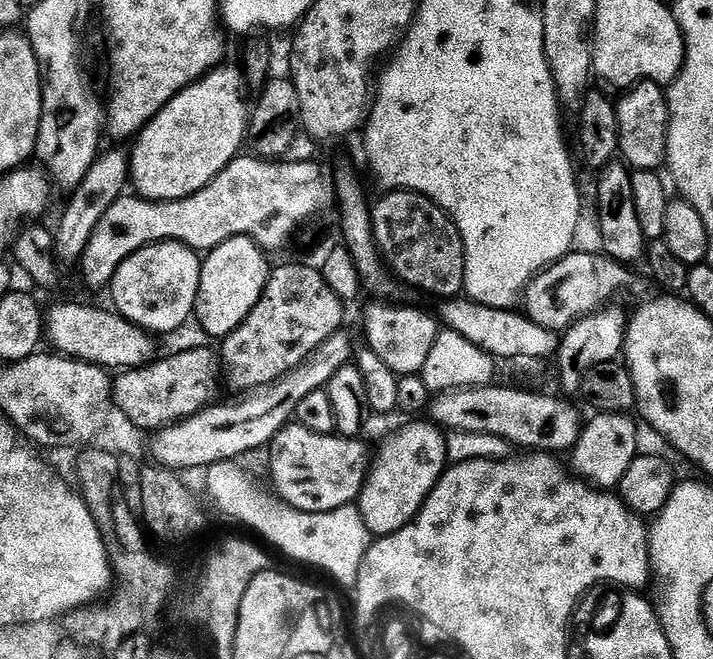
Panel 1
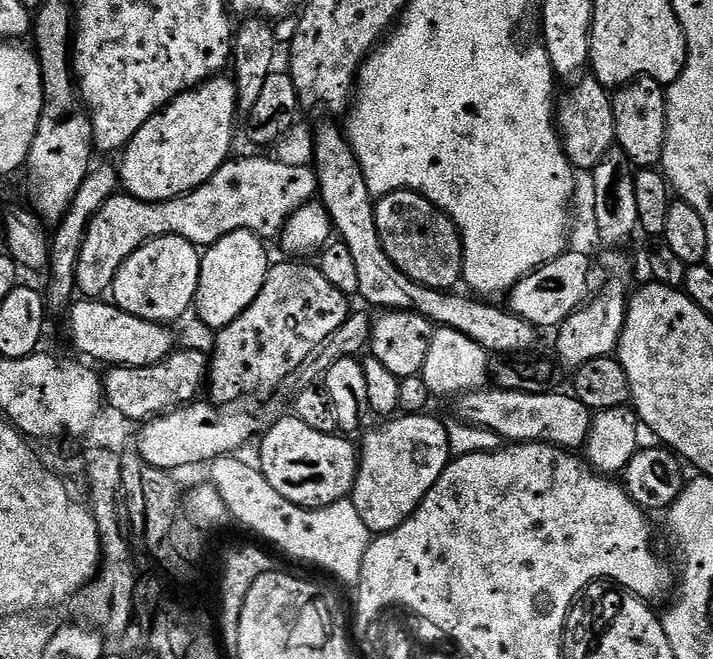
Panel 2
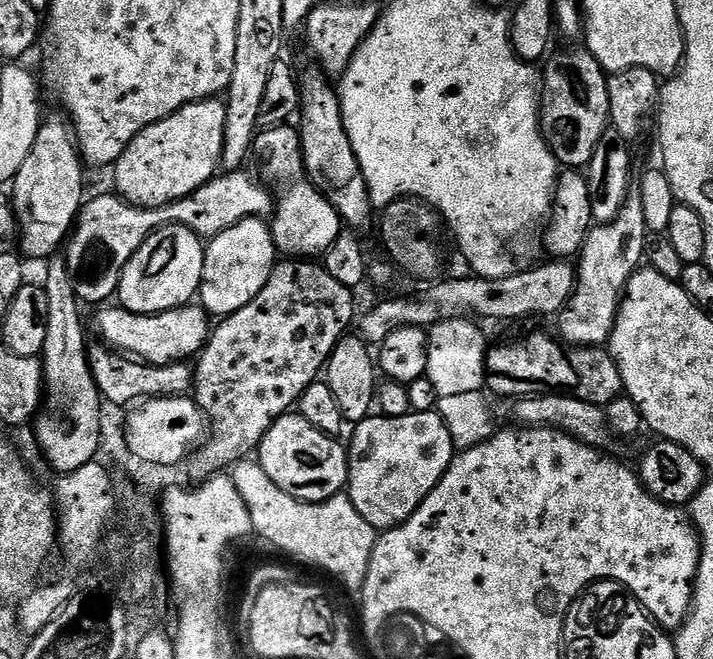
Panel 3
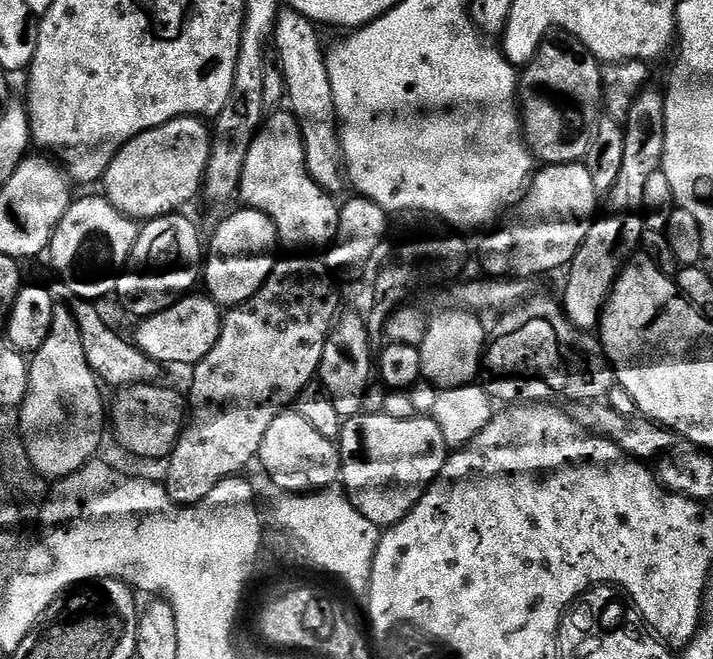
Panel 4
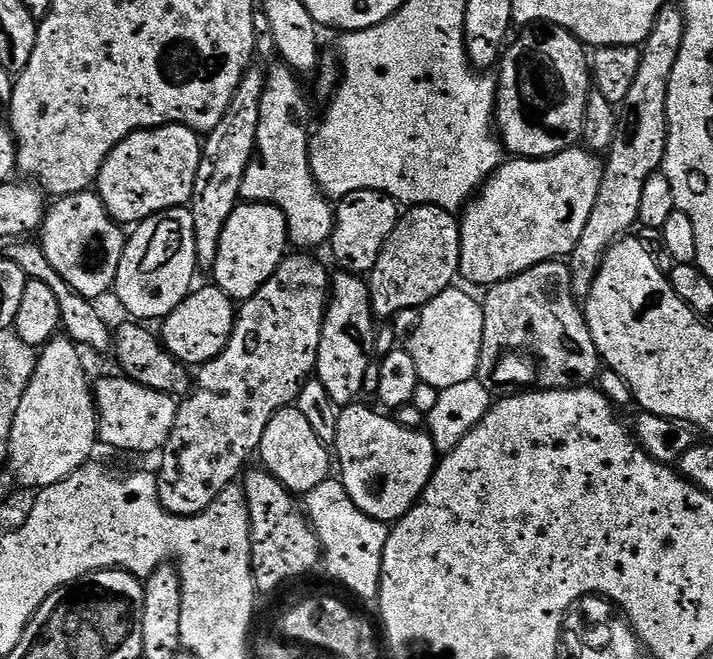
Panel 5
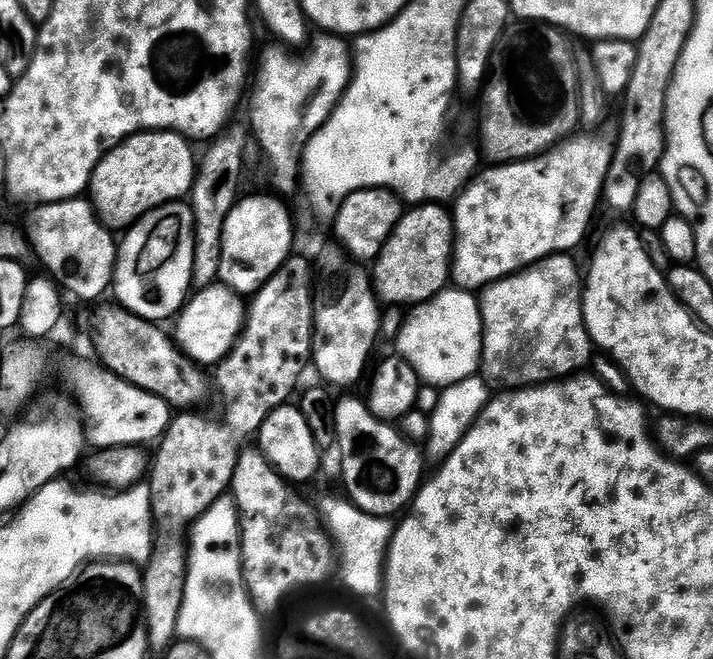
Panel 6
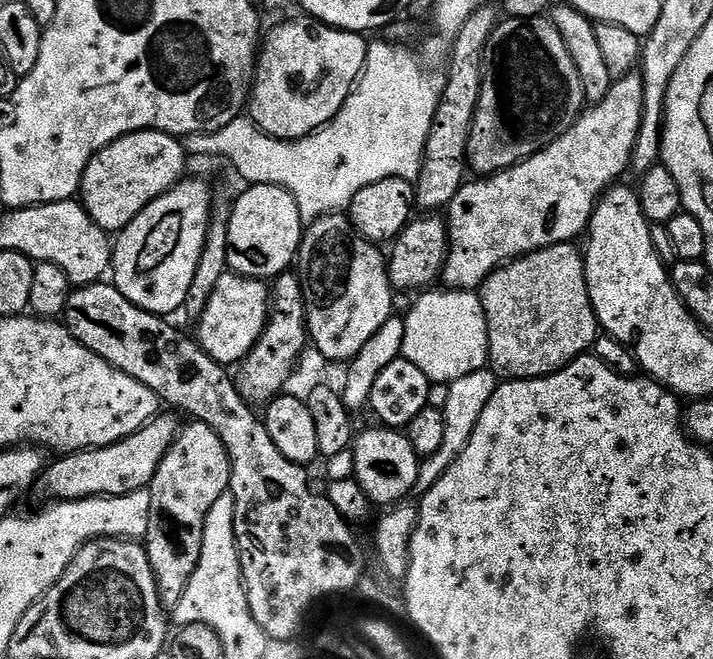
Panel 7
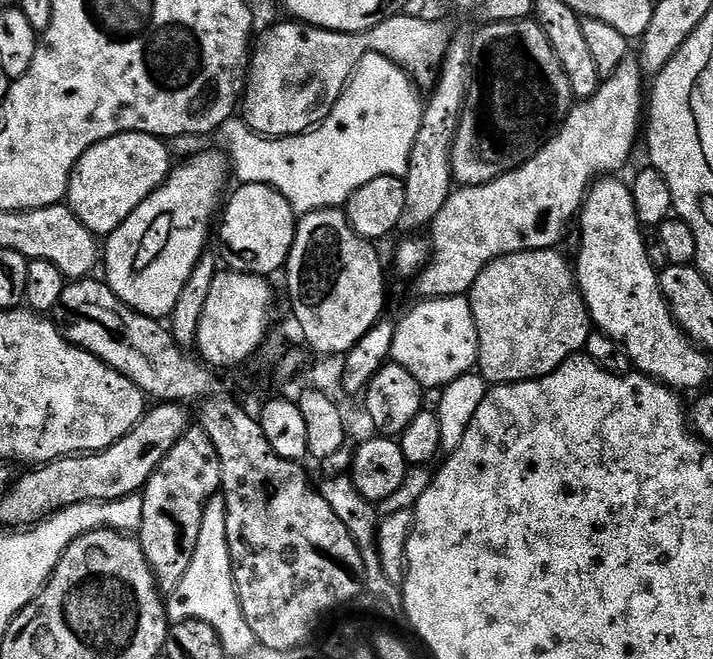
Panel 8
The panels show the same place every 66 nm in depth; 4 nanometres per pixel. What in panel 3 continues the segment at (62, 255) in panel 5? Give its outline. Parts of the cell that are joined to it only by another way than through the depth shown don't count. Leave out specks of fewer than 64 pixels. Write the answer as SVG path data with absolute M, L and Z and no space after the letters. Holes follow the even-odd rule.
M237 170L217 175L186 198L167 204L165 208L136 208L116 194L96 196L93 200L91 197L81 207L74 231L66 241L66 259L76 297L85 305L100 306L111 301L108 299L111 296L113 299L120 291L120 276L132 255L144 245L150 233L165 224L181 224L195 236L211 238L243 220L267 217L274 208L273 193L268 193L255 175L247 176L246 173Z

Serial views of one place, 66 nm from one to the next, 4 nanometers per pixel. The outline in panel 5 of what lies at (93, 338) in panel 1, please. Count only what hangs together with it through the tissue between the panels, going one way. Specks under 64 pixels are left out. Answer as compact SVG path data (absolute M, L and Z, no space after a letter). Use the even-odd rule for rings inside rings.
M215 286L198 288L189 291L184 301L162 321L164 347L185 366L203 366L216 357L228 345L232 327L238 319L232 297L226 295L222 289Z

